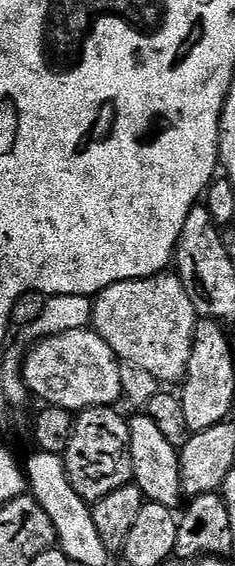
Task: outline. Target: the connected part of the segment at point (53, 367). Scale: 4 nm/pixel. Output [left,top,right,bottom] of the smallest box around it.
[21,328,122,414]

